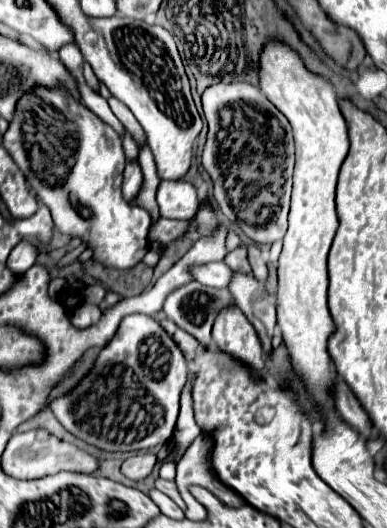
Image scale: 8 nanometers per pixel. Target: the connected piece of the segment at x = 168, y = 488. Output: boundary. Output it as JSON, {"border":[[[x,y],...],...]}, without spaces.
{"border":[[[159,479],[159,491],[163,491],[165,495],[169,495],[181,509],[185,509],[185,503],[183,503],[183,499],[181,499],[181,495],[179,495],[179,489],[177,489],[177,485],[175,485],[173,481]]]}

